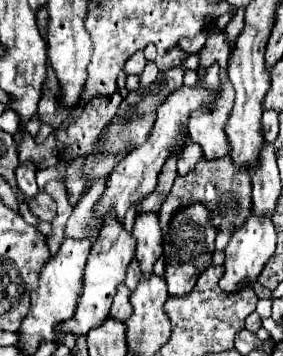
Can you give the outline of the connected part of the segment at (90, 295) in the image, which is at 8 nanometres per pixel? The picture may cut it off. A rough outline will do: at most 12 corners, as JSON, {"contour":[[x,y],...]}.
{"contour":[[108,214],[92,244],[76,316],[62,334],[108,318],[134,258],[132,234]]}

